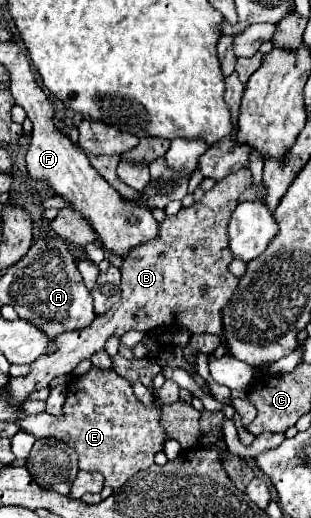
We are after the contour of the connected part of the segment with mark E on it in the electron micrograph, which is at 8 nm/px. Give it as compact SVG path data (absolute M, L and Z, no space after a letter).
M92 365L88 373L68 381L62 423L50 419L46 413L38 413L20 419L20 425L22 431L32 433L36 439L52 437L64 441L78 453L78 467L82 471L98 471L104 475L108 487L118 489L128 477L148 469L154 463L154 455L164 449L168 433L160 425L160 419L162 411L158 407L142 405L134 395L130 381L114 371L102 371Z

